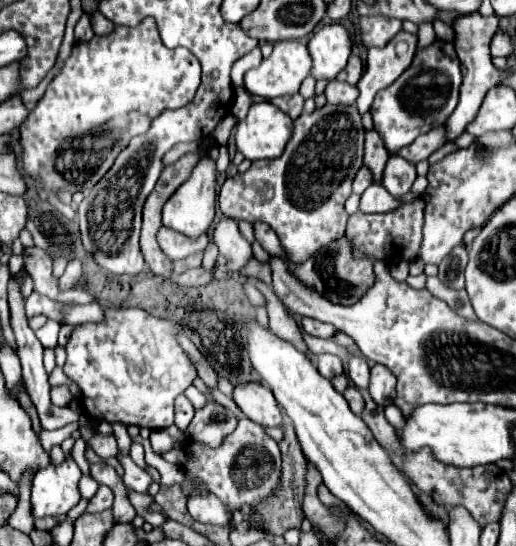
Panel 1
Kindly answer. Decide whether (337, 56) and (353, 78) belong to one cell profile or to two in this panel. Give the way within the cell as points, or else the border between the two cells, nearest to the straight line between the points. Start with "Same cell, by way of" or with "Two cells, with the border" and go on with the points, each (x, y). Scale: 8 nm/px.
Two cells, with the border (337, 79), (337, 76), (341, 73), (341, 70), (343, 70), (343, 68), (345, 68), (345, 66), (347, 65), (350, 55), (354, 53)

